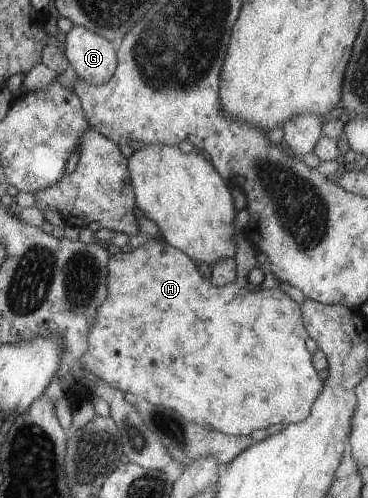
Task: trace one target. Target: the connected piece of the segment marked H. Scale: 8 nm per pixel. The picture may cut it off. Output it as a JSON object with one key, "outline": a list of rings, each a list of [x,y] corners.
{"outline":[[[147,236],[144,243],[134,250],[116,253],[107,259],[106,289],[105,300],[97,309],[96,317],[87,333],[86,351],[79,359],[81,368],[87,374],[108,382],[109,386],[119,389],[130,399],[142,399],[174,410],[190,423],[231,436],[249,436],[254,429],[264,429],[268,425],[287,426],[308,417],[310,406],[320,393],[323,381],[318,379],[318,373],[311,362],[311,353],[306,350],[307,331],[303,326],[299,305],[278,288],[252,289],[232,282],[222,289],[216,289],[210,285],[209,279],[206,281],[200,277],[200,273],[192,265],[192,260],[185,253],[168,245],[159,237]]]}

